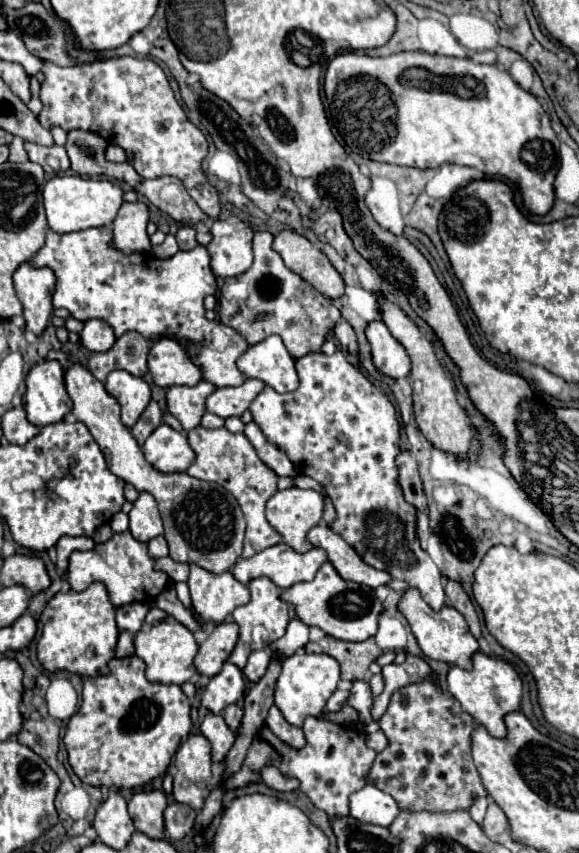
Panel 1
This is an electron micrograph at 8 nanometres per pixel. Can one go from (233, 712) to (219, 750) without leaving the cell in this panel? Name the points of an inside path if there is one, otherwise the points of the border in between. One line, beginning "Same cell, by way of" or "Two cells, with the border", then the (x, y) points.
Two cells, with the border (221, 714), (224, 717), (224, 720), (226, 721), (228, 728), (230, 728), (230, 730), (235, 731)

